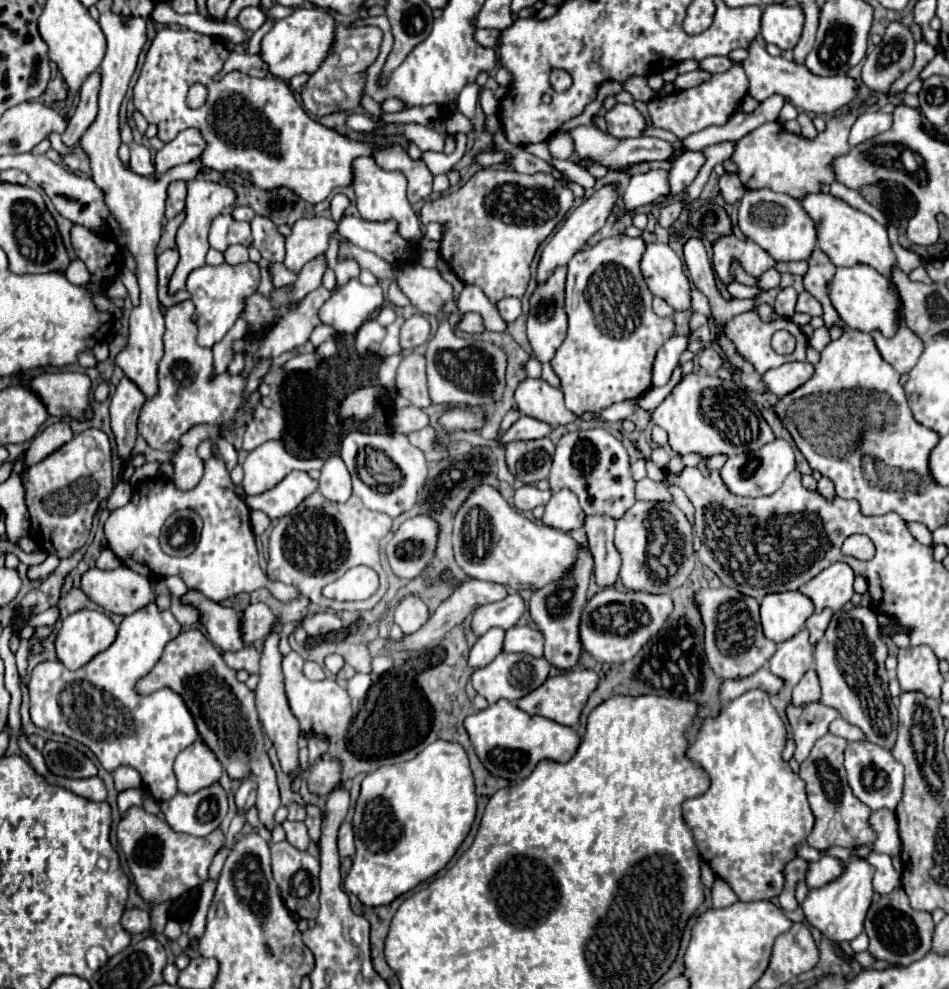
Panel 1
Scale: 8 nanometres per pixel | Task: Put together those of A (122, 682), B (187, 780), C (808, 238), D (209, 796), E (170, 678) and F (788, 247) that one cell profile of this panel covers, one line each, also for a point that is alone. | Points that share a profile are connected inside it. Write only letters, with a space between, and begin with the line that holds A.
A
B
C F
D
E

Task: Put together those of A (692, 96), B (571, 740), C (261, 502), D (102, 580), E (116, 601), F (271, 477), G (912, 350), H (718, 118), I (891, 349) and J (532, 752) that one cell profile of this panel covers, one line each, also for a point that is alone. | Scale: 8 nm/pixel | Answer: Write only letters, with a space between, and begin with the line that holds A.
A H
B J
C
D E
F
G I

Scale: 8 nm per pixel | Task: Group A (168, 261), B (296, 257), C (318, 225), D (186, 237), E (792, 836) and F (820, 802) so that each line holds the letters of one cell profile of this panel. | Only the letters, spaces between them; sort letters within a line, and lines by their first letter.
A
B C
D
E
F

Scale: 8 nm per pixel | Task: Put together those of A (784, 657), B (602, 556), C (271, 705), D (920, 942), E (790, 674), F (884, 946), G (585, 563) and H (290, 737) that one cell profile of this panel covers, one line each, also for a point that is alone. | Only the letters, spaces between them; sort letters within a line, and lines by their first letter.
A E
B
C H
D F
G

